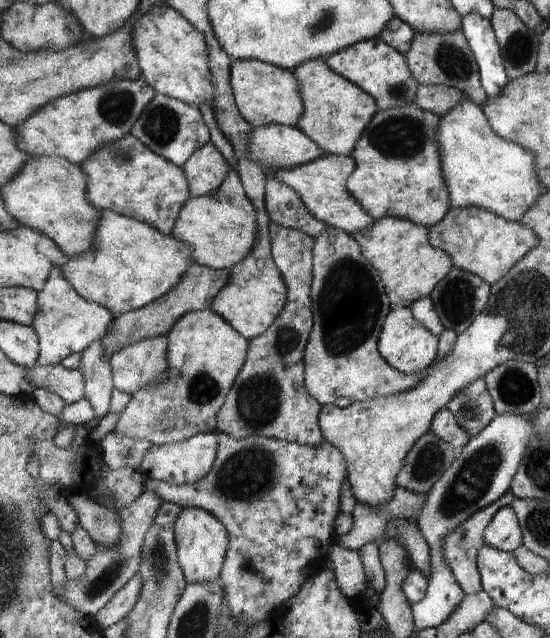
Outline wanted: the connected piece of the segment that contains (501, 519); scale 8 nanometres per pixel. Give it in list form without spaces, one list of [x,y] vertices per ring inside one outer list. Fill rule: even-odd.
[[[503,506],[493,516],[484,533],[484,542],[498,550],[513,553],[523,543],[521,522],[510,506]]]

